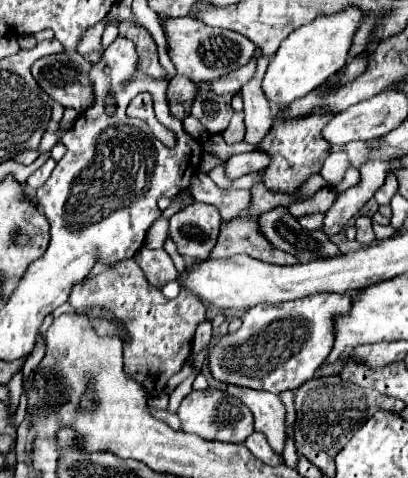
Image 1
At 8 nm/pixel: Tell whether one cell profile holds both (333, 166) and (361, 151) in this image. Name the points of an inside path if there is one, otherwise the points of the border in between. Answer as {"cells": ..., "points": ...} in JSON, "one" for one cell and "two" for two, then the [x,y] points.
{"cells":"two","points":[[328,155],[339,152],[345,153],[349,161],[349,168]]}

